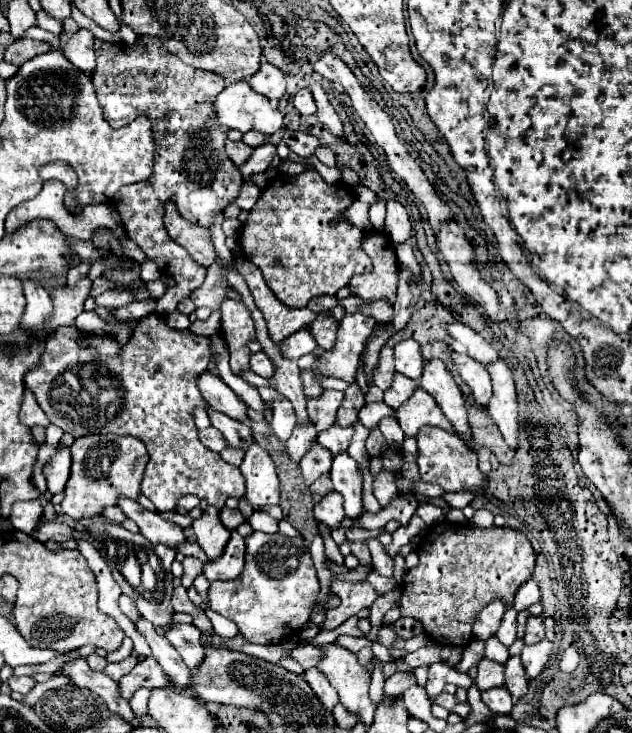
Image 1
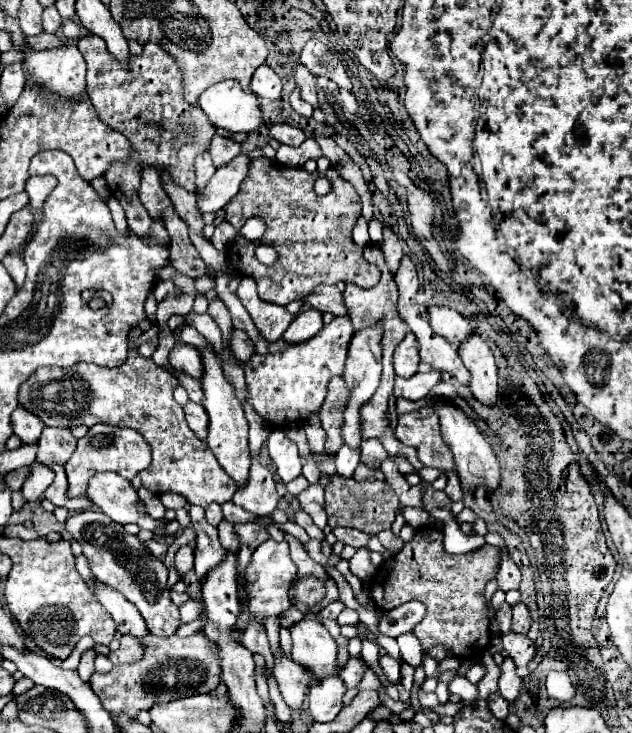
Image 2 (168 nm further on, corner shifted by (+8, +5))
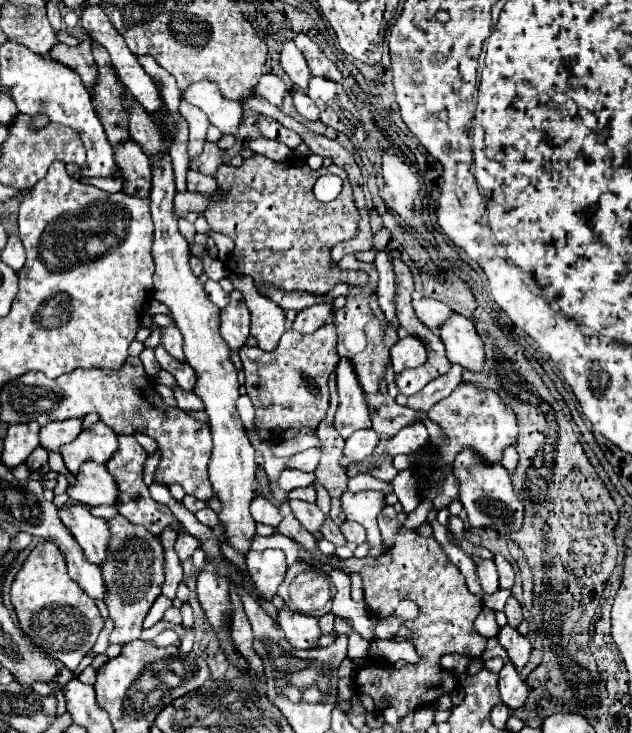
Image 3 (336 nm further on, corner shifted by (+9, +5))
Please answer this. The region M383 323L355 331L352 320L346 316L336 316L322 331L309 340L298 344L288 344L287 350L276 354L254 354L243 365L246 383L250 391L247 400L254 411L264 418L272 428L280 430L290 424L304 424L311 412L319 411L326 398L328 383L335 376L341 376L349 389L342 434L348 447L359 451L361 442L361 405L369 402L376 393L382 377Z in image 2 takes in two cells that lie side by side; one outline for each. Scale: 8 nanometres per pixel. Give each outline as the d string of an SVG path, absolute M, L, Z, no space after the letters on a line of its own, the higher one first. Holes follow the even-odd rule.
M347 315L336 316L329 324L323 326L322 331L316 336L312 336L309 340L304 340L304 342L298 344L288 344L287 350L281 353L254 354L243 365L246 383L250 391L250 397L247 401L254 407L254 411L261 418L264 418L272 428L277 428L275 424L278 424L280 430L290 426L290 424L304 424L311 412L319 411L323 406L330 380L335 376L342 377L348 356L348 348L354 333L352 320L349 320Z
M375 322L372 326L355 331L350 342L350 347L348 348L345 369L342 373L343 380L346 381L350 391L344 411L342 434L346 445L356 449L356 451L359 451L361 442L363 442L360 434L359 409L361 405L372 399L372 395L376 393L382 377L383 367L381 367L381 360L383 332L384 328L381 322Z

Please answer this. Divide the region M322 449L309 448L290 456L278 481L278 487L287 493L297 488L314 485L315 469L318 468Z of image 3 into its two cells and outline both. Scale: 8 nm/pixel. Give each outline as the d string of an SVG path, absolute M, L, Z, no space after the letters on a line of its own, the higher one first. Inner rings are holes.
M309 448L290 456L284 469L294 469L305 473L315 473L321 459L322 449Z
M283 469L279 477L278 487L287 493L291 493L291 491L296 491L297 488L314 485L314 480L314 473Z

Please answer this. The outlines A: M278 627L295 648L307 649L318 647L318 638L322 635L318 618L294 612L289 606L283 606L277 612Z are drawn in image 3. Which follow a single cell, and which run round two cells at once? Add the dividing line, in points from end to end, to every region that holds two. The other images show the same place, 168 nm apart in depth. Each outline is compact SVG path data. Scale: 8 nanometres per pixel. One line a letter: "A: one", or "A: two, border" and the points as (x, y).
A: one

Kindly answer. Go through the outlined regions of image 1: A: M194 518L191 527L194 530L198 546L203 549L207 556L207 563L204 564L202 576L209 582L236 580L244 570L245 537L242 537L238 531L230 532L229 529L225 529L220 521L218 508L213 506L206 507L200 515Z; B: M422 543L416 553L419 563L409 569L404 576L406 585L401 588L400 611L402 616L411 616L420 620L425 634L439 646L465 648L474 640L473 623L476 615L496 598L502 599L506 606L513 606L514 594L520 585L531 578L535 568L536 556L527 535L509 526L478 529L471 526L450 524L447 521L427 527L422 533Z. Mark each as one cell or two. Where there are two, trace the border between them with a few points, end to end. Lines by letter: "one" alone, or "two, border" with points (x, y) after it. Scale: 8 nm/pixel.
A: two, border (231, 532), (220, 556), (207, 562)
B: one

